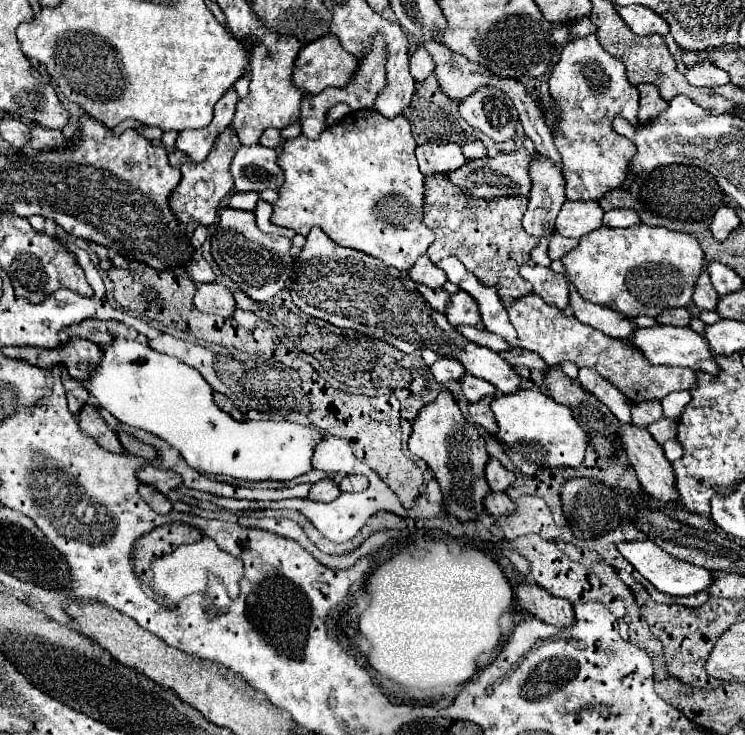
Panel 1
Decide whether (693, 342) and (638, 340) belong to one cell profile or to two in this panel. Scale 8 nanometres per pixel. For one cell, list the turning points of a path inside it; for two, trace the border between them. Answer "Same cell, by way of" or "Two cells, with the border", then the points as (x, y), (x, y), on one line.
Same cell, by way of (665, 340)

